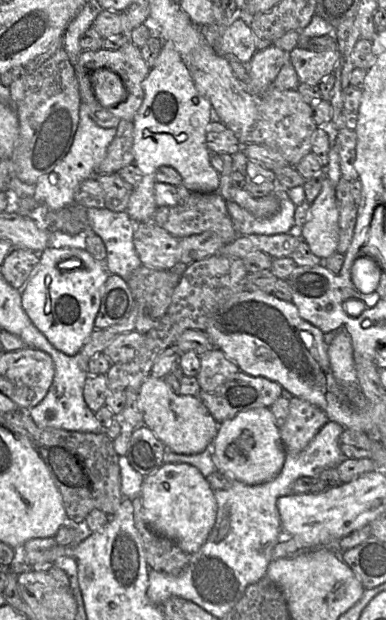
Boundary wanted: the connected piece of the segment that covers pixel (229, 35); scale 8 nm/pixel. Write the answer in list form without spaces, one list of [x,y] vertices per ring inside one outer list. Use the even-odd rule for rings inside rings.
[[[238,17],[222,32],[219,53],[232,53],[240,62],[248,64],[256,51],[249,18]]]

